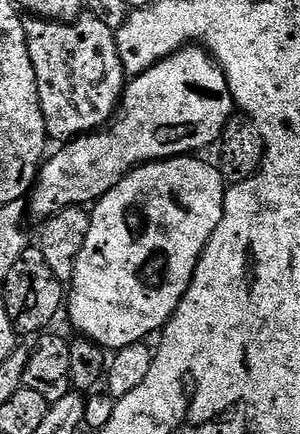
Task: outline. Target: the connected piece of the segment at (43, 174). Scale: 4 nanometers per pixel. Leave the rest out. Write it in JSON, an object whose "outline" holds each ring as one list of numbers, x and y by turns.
{"outline":[[203,46,184,47,160,63,154,64,149,71,135,76,125,86,124,98,120,101,115,122,99,131,65,142,61,146,64,148,41,166,30,192,32,211,40,221,47,221,67,207,95,204,96,200,110,193,114,185,118,185,130,175,135,167,161,159,188,157,193,153,200,153,203,147,208,147,211,143,213,146,224,134,224,127,230,122,233,114,232,90,220,64]]}

